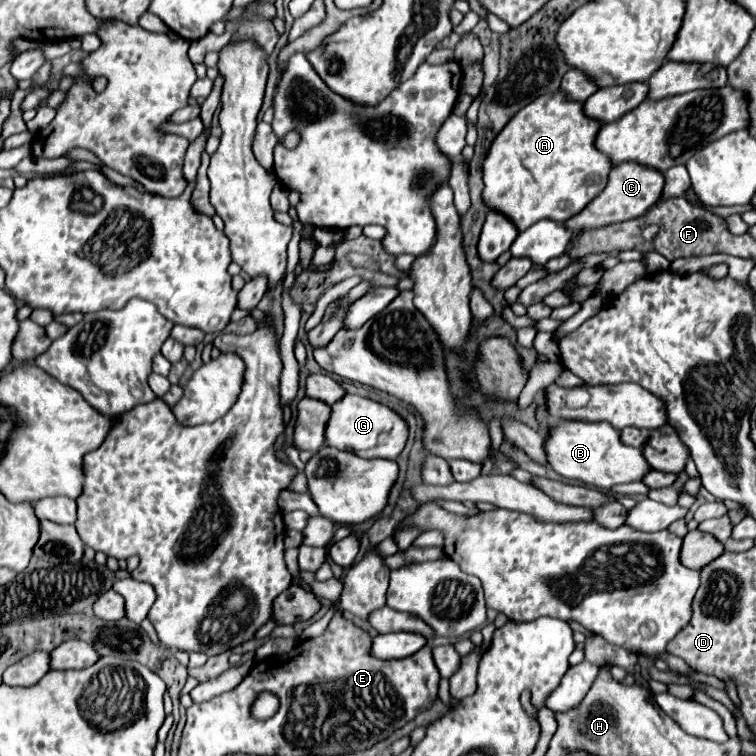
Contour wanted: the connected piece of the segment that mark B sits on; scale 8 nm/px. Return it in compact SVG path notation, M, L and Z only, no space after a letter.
M560 421L552 427L546 453L550 467L564 479L582 481L584 485L596 489L610 489L612 485L642 481L642 477L652 469L640 449L624 445L620 441L620 431L612 429L608 423L588 423L588 421Z

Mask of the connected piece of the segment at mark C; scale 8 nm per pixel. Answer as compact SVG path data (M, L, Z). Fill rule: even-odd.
M628 161L624 165L614 165L610 171L610 181L608 181L606 189L592 203L588 203L578 215L568 219L566 227L572 229L574 233L578 233L586 227L602 227L608 223L620 223L620 221L628 221L628 219L636 219L660 201L662 189L664 189L664 175L660 171L644 169L640 165L634 165L634 161Z

